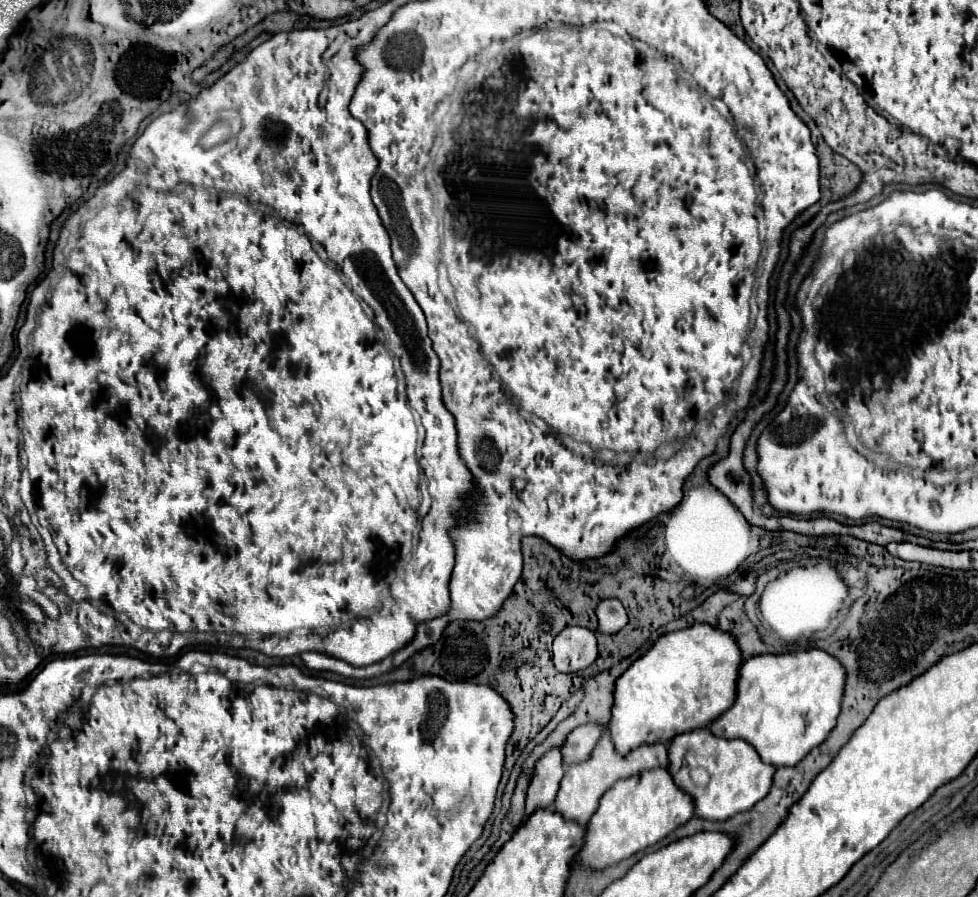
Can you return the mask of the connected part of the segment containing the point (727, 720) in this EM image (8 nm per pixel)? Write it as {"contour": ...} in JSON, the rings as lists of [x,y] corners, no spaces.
{"contour":[[[806,649],[806,651],[796,651],[796,653],[786,653],[786,655],[756,655],[756,657],[750,657],[744,661],[744,665],[740,667],[740,677],[738,677],[738,699],[736,703],[726,711],[722,713],[714,723],[712,723],[712,733],[716,737],[724,737],[724,739],[744,739],[748,741],[750,745],[754,745],[754,749],[758,751],[758,755],[762,757],[762,761],[774,765],[774,767],[780,767],[780,765],[796,765],[800,759],[804,759],[804,755],[820,745],[828,733],[834,729],[836,725],[836,717],[840,715],[840,697],[844,697],[844,667],[840,665],[840,661],[836,661],[832,655],[824,653],[822,649]]]}

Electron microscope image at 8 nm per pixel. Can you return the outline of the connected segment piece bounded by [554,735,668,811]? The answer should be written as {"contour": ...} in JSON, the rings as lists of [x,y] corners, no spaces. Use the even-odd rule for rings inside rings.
{"contour":[[[604,735],[598,745],[594,747],[592,755],[576,765],[568,765],[564,779],[562,781],[570,781],[570,783],[562,783],[560,793],[556,795],[554,801],[554,811],[596,811],[600,797],[604,795],[606,789],[610,789],[616,781],[626,779],[630,775],[642,773],[646,769],[654,769],[656,765],[664,765],[668,761],[668,751],[664,743],[656,743],[656,745],[640,745],[640,749],[634,749],[632,753],[628,753],[626,757],[618,755],[612,739],[608,735]],[[564,789],[564,791],[562,791]]]}

